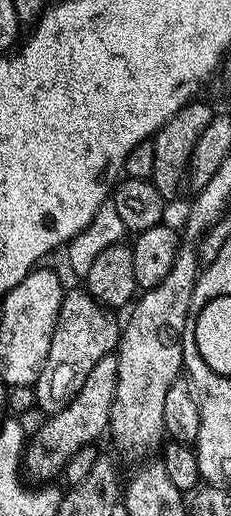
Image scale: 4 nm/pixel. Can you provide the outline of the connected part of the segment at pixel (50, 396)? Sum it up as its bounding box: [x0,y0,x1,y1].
[33,289,120,416]

